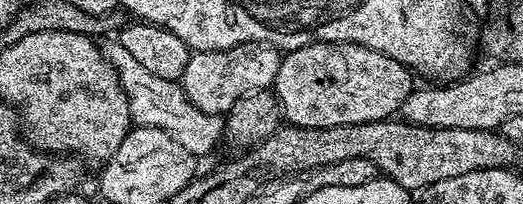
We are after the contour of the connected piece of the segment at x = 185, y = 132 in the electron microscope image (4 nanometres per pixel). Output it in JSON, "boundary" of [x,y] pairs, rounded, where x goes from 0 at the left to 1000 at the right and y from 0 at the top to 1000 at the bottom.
{"boundary":[[[224,191],[197,196],[191,235],[203,304],[218,333],[218,363],[229,387],[229,426],[237,426],[249,588],[258,618],[298,623],[329,662],[329,681],[337,681],[337,701],[344,701],[344,721],[352,721],[352,740],[375,779],[386,779],[392,750],[405,745],[415,721],[417,686],[426,686],[426,578],[415,554],[382,544],[359,485],[342,402],[306,387],[306,368],[291,368],[291,348],[268,328],[264,294]]]}

